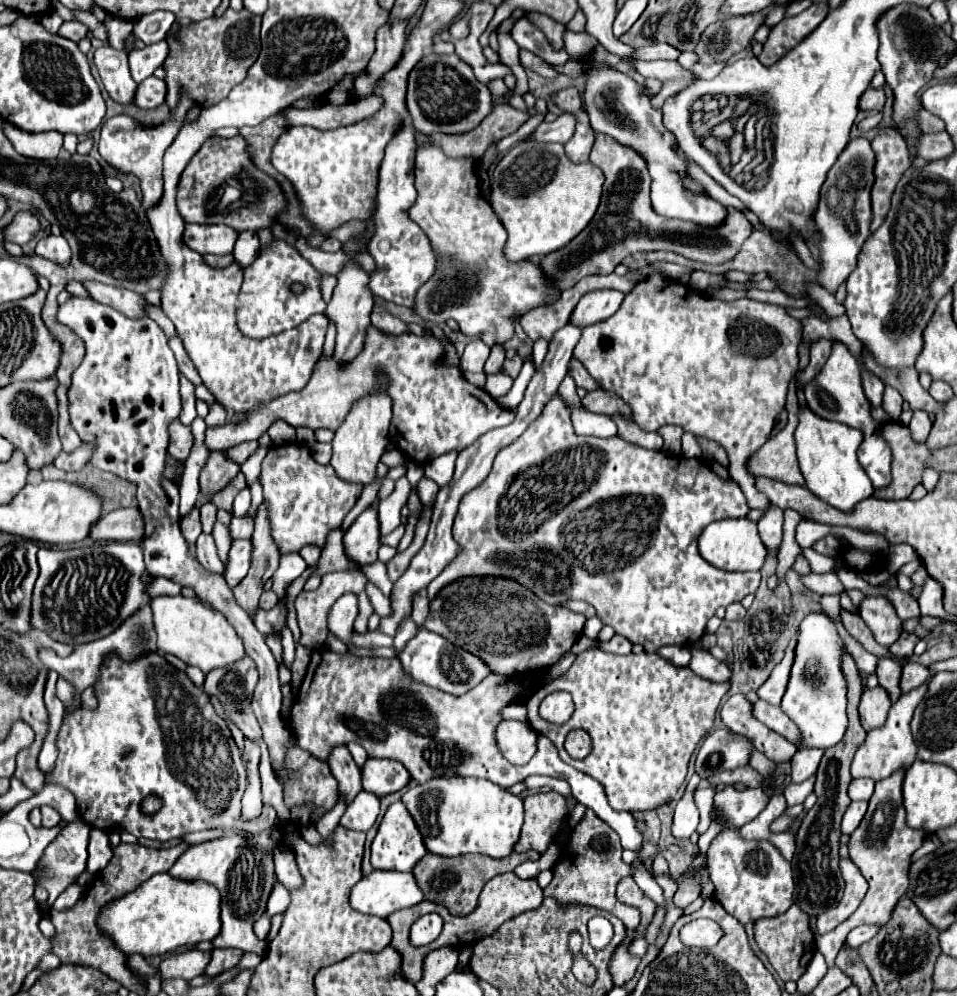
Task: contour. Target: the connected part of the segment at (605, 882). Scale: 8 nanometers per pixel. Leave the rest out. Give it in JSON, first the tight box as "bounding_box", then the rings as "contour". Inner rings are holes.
{"bounding_box":[547,811,657,929],"contour":[[[587,811],[587,817],[573,829],[573,833],[569,835],[569,839],[565,841],[565,845],[561,849],[561,857],[559,857],[557,865],[553,867],[553,881],[547,885],[547,897],[555,897],[555,899],[559,899],[559,903],[591,905],[591,907],[613,913],[615,917],[619,917],[623,921],[625,927],[645,929],[645,925],[651,921],[657,905],[637,887],[633,877],[629,877],[629,875],[633,875],[633,867],[623,863],[621,853],[623,853],[623,847],[615,831],[604,821],[597,819],[597,815],[593,815],[593,811]],[[587,833],[589,833],[589,839],[587,839]],[[602,835],[607,835],[607,843],[601,843]],[[615,887],[617,887],[617,897],[615,897]]]}

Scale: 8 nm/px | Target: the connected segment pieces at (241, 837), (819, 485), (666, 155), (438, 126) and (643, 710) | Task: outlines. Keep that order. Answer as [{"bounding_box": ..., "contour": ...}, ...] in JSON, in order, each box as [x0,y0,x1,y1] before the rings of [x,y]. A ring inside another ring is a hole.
[{"bounding_box":[169,825,283,957],"contour":[[[277,825],[259,833],[231,833],[213,841],[189,845],[189,849],[169,869],[171,877],[185,879],[185,881],[203,879],[219,889],[223,929],[221,935],[213,939],[213,947],[237,947],[243,951],[255,951],[261,957],[267,953],[267,941],[257,939],[257,935],[253,933],[253,923],[265,913],[267,899],[277,881],[275,867],[273,867],[273,851],[281,843],[283,843],[283,835]],[[237,859],[239,859],[239,879],[235,873]]]},{"bounding_box":[795,409,873,513],"contour":[[[809,409],[799,411],[799,425],[795,429],[797,459],[801,473],[807,481],[807,489],[819,499],[827,501],[831,507],[851,513],[855,505],[863,499],[873,497],[871,479],[865,475],[857,461],[857,447],[861,445],[861,431],[845,427],[837,421],[825,421],[813,415]]]},{"bounding_box":[585,67,725,227],"contour":[[[593,67],[587,73],[587,77],[589,77],[589,81],[587,81],[587,91],[585,91],[585,101],[587,101],[585,111],[591,119],[591,127],[595,133],[611,135],[619,143],[625,143],[625,145],[641,151],[641,155],[645,155],[649,173],[653,179],[653,183],[651,183],[653,209],[665,217],[689,219],[703,227],[709,227],[709,225],[713,227],[713,225],[721,223],[721,219],[725,219],[725,207],[721,203],[717,203],[707,193],[693,195],[693,193],[685,191],[683,177],[687,177],[685,167],[687,167],[689,159],[685,155],[677,155],[673,151],[675,139],[669,135],[669,131],[665,131],[665,127],[661,123],[661,111],[653,109],[651,99],[643,95],[643,85],[635,83],[633,79],[629,79],[627,75],[623,75],[619,71],[611,71],[609,67]],[[609,103],[613,103],[617,117],[607,117]]]},{"bounding_box":[405,53,493,135],"contour":[[[455,53],[425,55],[409,73],[405,101],[413,127],[423,135],[467,133],[475,129],[493,109],[493,99],[489,89],[475,81],[473,69],[465,61],[461,61]]]},{"bounding_box":[527,647,729,811],"contour":[[[591,647],[577,655],[569,675],[563,675],[561,679],[557,679],[557,683],[549,683],[549,687],[541,687],[541,691],[537,691],[533,699],[529,699],[527,711],[531,727],[555,743],[565,763],[597,779],[605,787],[609,803],[617,811],[647,811],[659,807],[665,799],[675,797],[677,789],[681,787],[687,775],[691,753],[695,751],[699,739],[707,735],[713,727],[715,711],[727,689],[729,683],[709,683],[697,677],[689,667],[675,667],[661,655],[615,655],[601,651],[599,647]],[[553,691],[569,691],[575,701],[575,713],[563,725],[541,725],[539,703]],[[571,727],[581,727],[593,739],[593,751],[583,761],[571,759],[563,747],[563,741]]]}]

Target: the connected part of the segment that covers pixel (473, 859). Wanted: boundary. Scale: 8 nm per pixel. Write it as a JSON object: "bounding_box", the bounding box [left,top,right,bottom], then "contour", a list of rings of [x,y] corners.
{"bounding_box":[413,851,529,915],"contour":[[[515,851],[511,855],[507,855],[505,859],[493,859],[493,857],[485,857],[485,855],[441,857],[441,855],[427,853],[413,869],[413,875],[417,875],[417,883],[425,891],[425,899],[441,903],[445,907],[457,905],[457,915],[467,915],[467,913],[471,913],[471,909],[475,909],[477,897],[489,879],[493,879],[499,873],[513,871],[519,863],[523,863],[527,859],[529,859],[529,853],[515,853]]]}

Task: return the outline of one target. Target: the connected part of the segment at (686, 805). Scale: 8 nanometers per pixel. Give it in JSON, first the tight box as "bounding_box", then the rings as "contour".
{"bounding_box":[671,773,701,841],"contour":[[[694,773],[689,780],[685,793],[683,793],[683,797],[679,799],[679,803],[675,807],[675,819],[673,819],[671,833],[677,841],[687,841],[699,825],[699,811],[695,807],[693,795],[695,795],[695,789],[697,789],[700,781],[701,778]]]}

